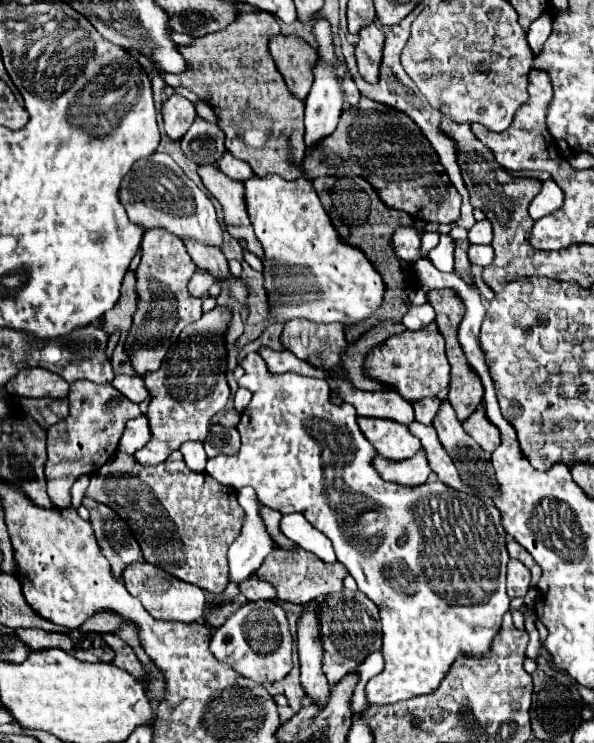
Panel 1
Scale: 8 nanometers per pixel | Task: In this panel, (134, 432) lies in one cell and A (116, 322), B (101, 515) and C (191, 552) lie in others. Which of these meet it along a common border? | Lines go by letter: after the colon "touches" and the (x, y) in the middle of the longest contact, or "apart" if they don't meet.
A: apart
B: apart
C: touches (125, 453)

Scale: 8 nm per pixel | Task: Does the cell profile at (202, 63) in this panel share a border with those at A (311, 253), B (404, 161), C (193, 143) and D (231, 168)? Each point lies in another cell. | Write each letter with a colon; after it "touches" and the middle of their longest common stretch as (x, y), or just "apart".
A: touches (278, 176)
B: touches (301, 156)
C: touches (224, 136)
D: touches (242, 160)

